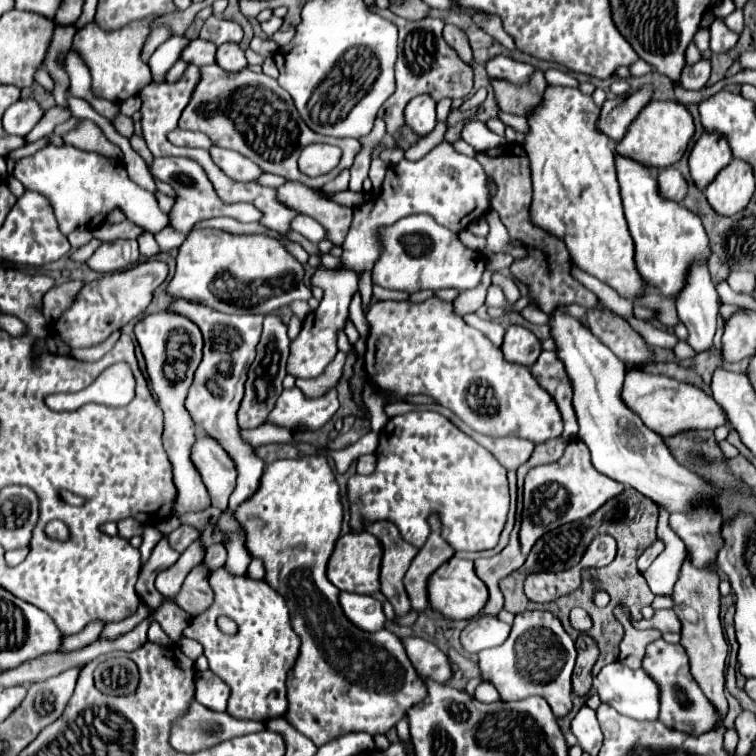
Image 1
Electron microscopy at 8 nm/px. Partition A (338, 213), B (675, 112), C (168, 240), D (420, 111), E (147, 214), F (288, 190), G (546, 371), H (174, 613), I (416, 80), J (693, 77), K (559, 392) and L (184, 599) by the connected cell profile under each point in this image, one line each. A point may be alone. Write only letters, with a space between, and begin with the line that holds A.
A F
B
C
D
E
G K
H
I
J
L

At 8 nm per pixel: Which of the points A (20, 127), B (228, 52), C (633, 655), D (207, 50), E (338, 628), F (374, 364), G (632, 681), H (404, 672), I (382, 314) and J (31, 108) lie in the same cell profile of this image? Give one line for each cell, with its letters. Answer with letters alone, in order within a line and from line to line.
A J
B
C
D
E H
F I
G

